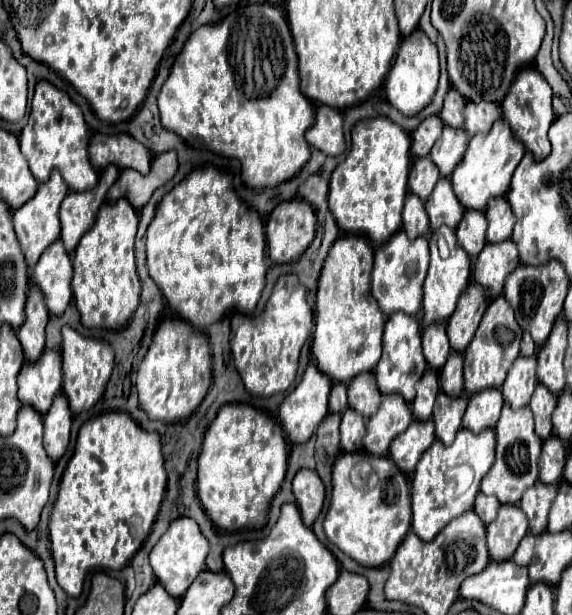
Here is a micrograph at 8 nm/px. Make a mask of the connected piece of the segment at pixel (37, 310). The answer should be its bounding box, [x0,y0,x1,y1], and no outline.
[16,283,50,363]

